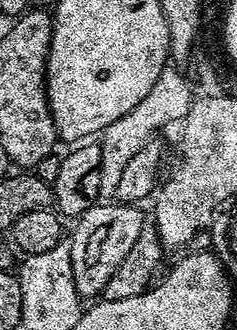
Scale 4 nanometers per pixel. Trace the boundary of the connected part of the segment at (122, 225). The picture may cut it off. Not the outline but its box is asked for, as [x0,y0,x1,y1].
[67,201,146,301]

